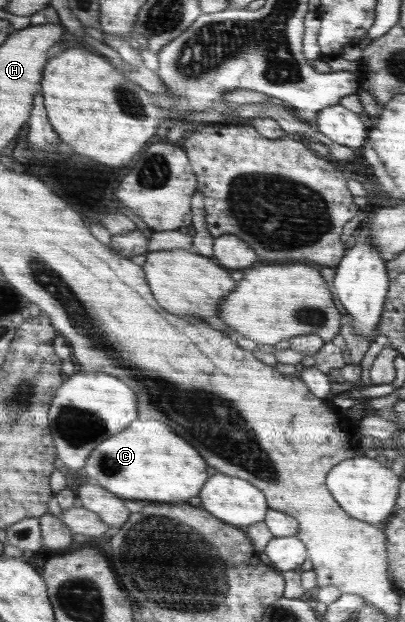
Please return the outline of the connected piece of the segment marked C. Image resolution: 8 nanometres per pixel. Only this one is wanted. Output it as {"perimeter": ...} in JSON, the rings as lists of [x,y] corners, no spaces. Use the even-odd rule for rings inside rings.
{"perimeter":[[[136,421],[136,425],[128,425],[126,431],[108,437],[96,447],[95,451],[92,451],[82,468],[91,482],[103,486],[110,493],[116,493],[118,497],[142,501],[166,501],[166,504],[188,501],[194,495],[198,495],[204,481],[208,479],[206,463],[198,455],[198,451],[192,445],[188,445],[182,437],[172,433],[172,429],[162,425],[160,421]]]}

